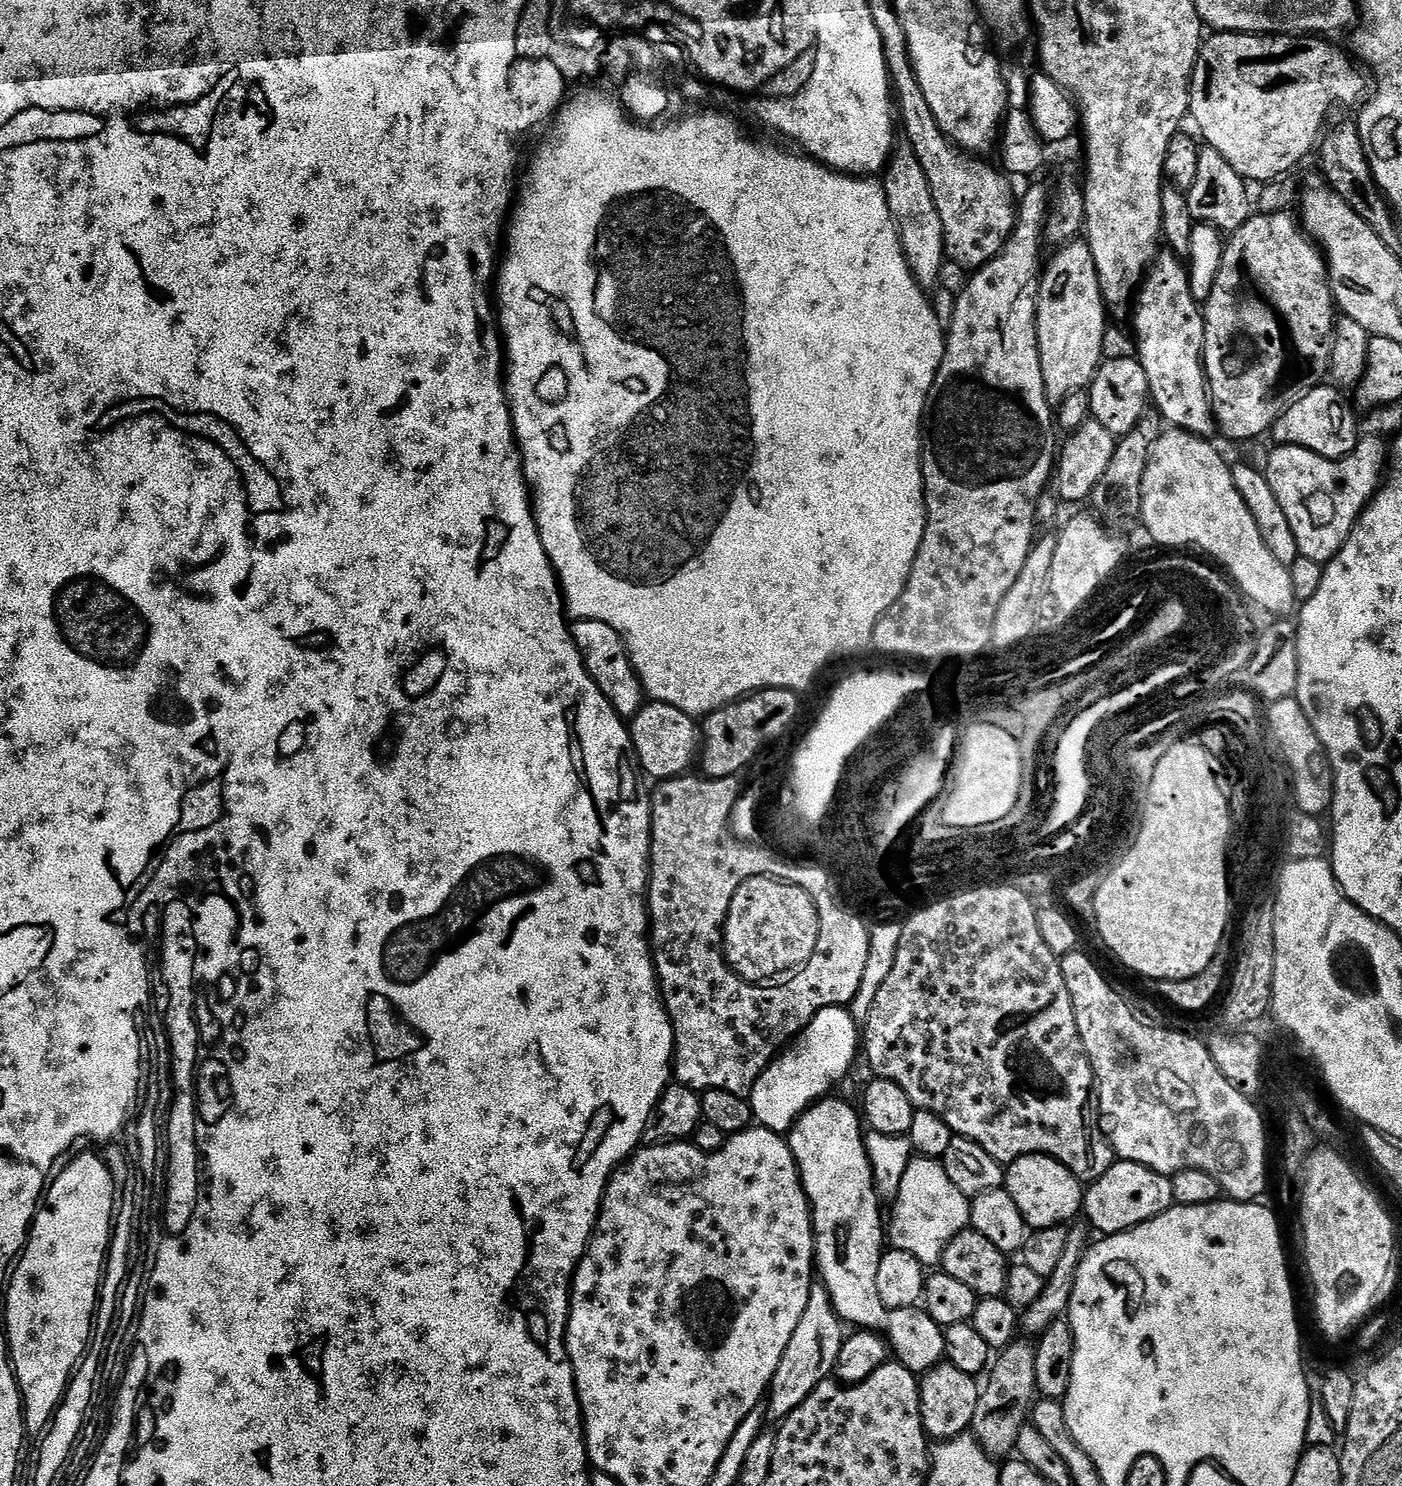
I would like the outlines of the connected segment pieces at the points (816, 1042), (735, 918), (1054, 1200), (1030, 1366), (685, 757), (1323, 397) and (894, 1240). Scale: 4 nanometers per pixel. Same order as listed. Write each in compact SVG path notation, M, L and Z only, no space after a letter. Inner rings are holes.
M843 1005L820 1011L756 1080L748 1095L753 1119L772 1132L787 1133L805 1109L827 1097L848 1076L856 1056L858 1022L851 1011Z
M750 880L742 886L742 891L744 891L742 894L734 894L734 900L730 904L730 908L736 908L736 912L724 912L720 920L720 930L718 930L720 962L726 968L728 976L732 976L736 982L740 982L750 990L764 990L764 992L782 990L790 986L796 978L800 978L806 972L806 968L810 968L812 952L818 944L814 942L816 918L812 906L808 898L802 896L802 892L798 894L796 890L788 890L766 880Z
M1023 1156L1007 1165L1003 1187L1007 1188L1014 1206L1022 1214L1029 1229L1055 1228L1063 1225L1071 1216L1080 1216L1085 1189L1070 1169L1053 1156Z
M1013 1342L999 1349L1000 1356L991 1361L980 1384L978 1406L974 1406L974 1418L970 1435L991 1458L1008 1458L1016 1451L1017 1436L1026 1426L1030 1416L1030 1405L1037 1395L1034 1378L1035 1347ZM985 1379L985 1380L984 1380Z
M652 700L645 703L636 716L631 717L630 748L638 761L639 771L643 775L645 772L653 776L653 781L673 780L676 776L683 776L698 756L697 721L674 706Z
M1317 386L1299 396L1286 411L1278 417L1271 426L1270 436L1276 439L1277 445L1283 446L1289 444L1290 446L1298 446L1310 450L1314 454L1318 454L1327 460L1340 460L1343 456L1355 450L1358 443L1358 435L1356 436L1356 416L1352 413L1353 405L1347 404L1344 401L1345 393L1335 386Z
M912 1158L902 1175L901 1185L892 1208L892 1221L886 1224L886 1240L895 1251L913 1256L919 1264L939 1265L950 1238L965 1231L972 1218L969 1197L964 1196L946 1178L946 1170L940 1160Z

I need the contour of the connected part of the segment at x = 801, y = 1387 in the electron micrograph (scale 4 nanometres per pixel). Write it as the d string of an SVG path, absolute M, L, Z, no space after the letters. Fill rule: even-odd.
M813 1283L810 1298L806 1298L806 1310L802 1310L802 1318L798 1318L798 1326L794 1334L790 1334L790 1342L786 1346L786 1354L782 1354L782 1362L778 1362L778 1370L766 1393L768 1416L775 1422L783 1421L816 1389L823 1380L835 1373L838 1362L838 1350L844 1345L846 1332L842 1321L836 1315L832 1299L823 1284Z

